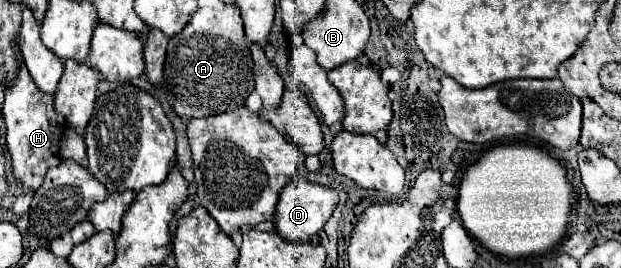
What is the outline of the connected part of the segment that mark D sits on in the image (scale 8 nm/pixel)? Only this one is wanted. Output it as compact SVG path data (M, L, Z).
M295 177L279 195L279 203L275 209L275 229L279 235L283 235L291 241L305 243L311 239L311 235L315 235L327 223L327 219L335 211L337 203L339 203L337 189Z

